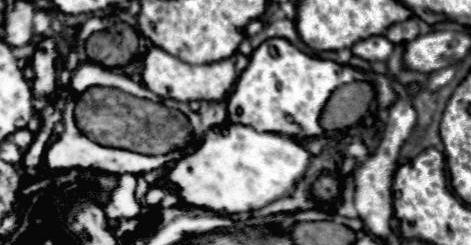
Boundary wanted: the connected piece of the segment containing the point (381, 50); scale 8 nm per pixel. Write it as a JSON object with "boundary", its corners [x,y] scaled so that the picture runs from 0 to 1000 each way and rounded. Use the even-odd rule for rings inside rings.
{"boundary":[[[794,143],[794,151],[760,167],[747,192],[747,216],[777,249],[820,249],[828,233],[832,200],[837,200],[837,184],[824,176],[824,159],[815,143]]]}

